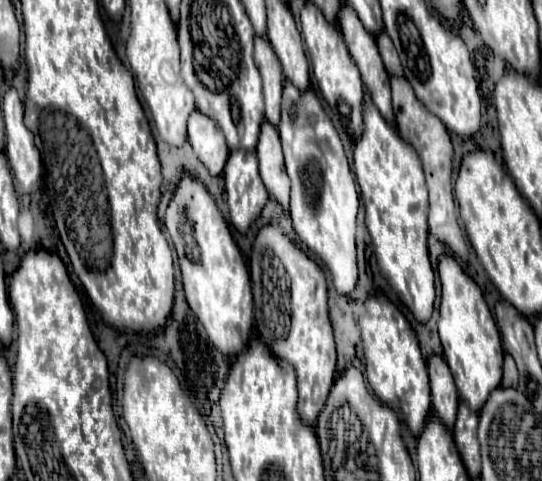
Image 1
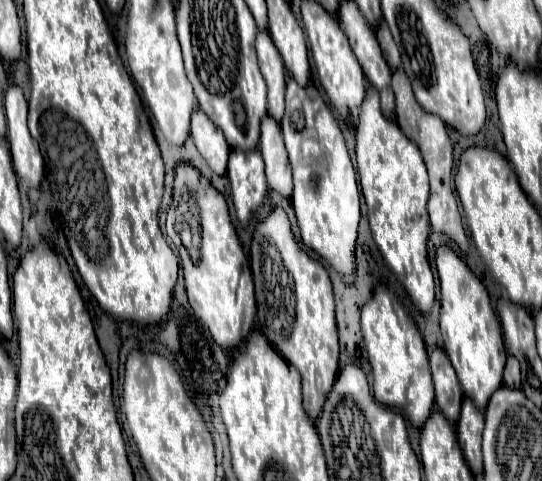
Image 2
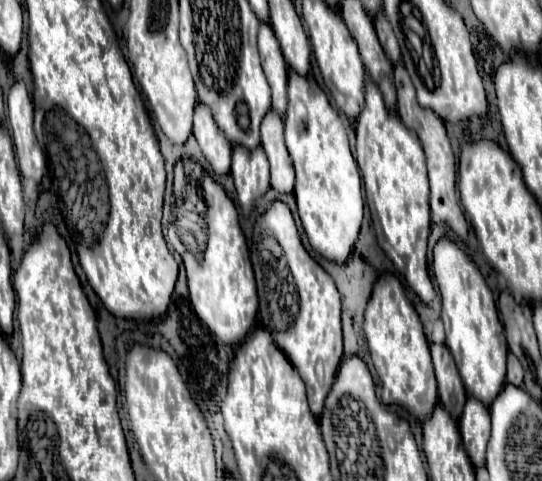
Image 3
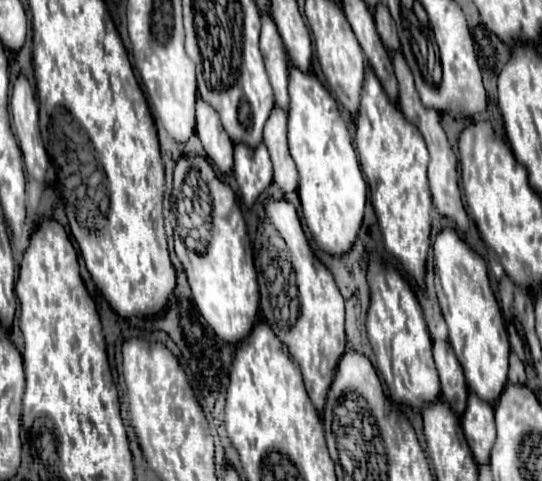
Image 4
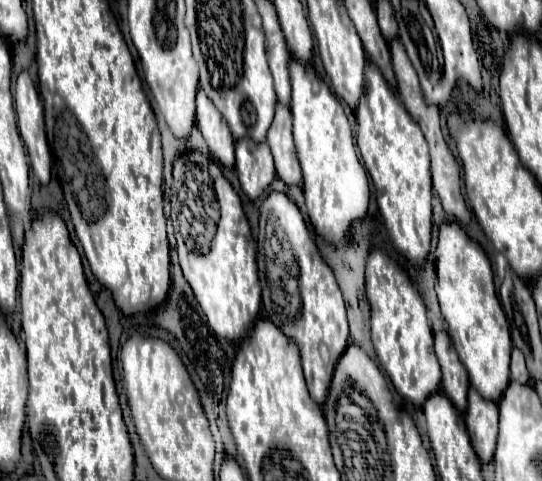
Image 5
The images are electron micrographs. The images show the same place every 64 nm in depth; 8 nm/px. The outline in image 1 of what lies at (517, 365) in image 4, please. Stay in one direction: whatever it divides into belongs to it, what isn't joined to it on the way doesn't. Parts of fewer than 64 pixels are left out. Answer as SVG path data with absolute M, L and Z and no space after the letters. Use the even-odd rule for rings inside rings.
M506 354L506 358L504 358L502 386L504 388L516 388L518 386L518 370L516 370L516 362L514 362L514 358L510 354Z

